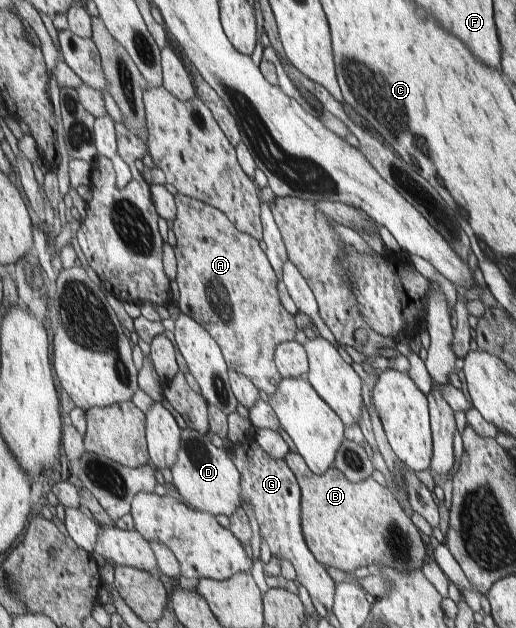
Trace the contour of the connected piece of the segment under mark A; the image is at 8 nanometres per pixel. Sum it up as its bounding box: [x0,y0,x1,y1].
[173,193,299,396]

